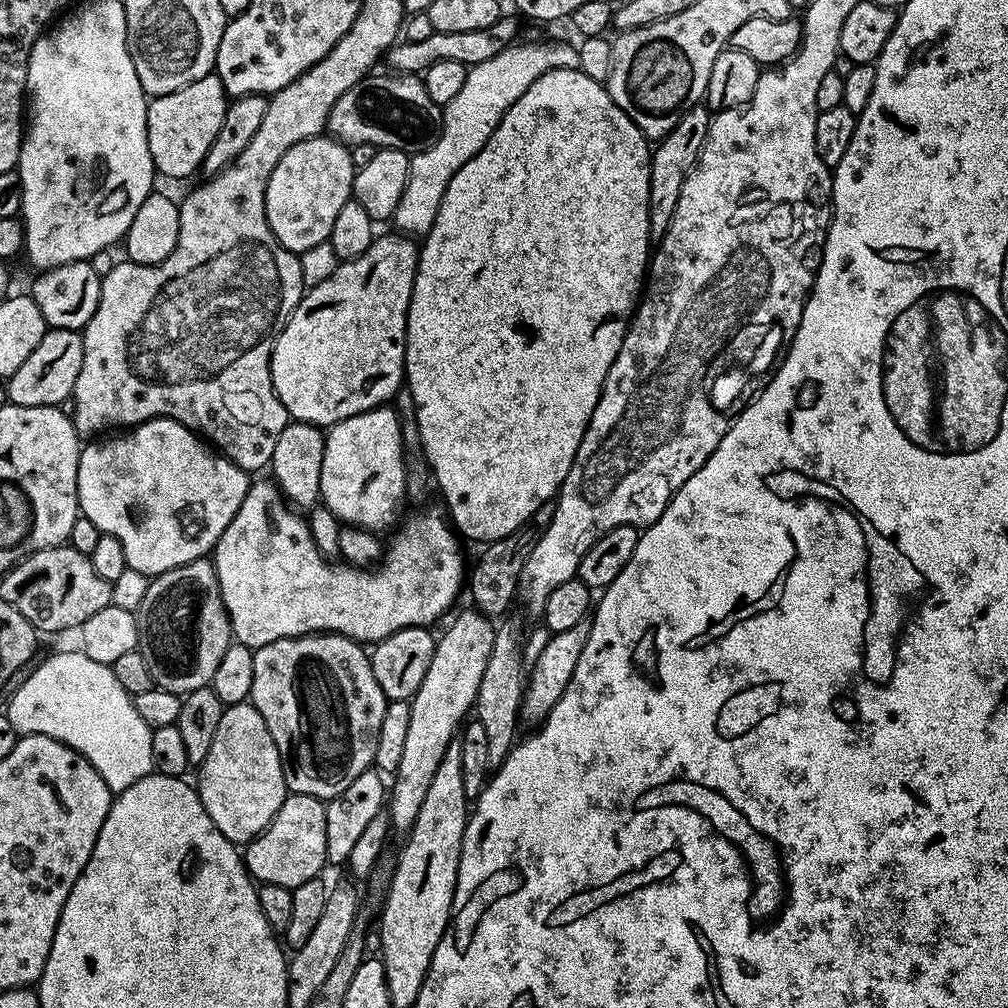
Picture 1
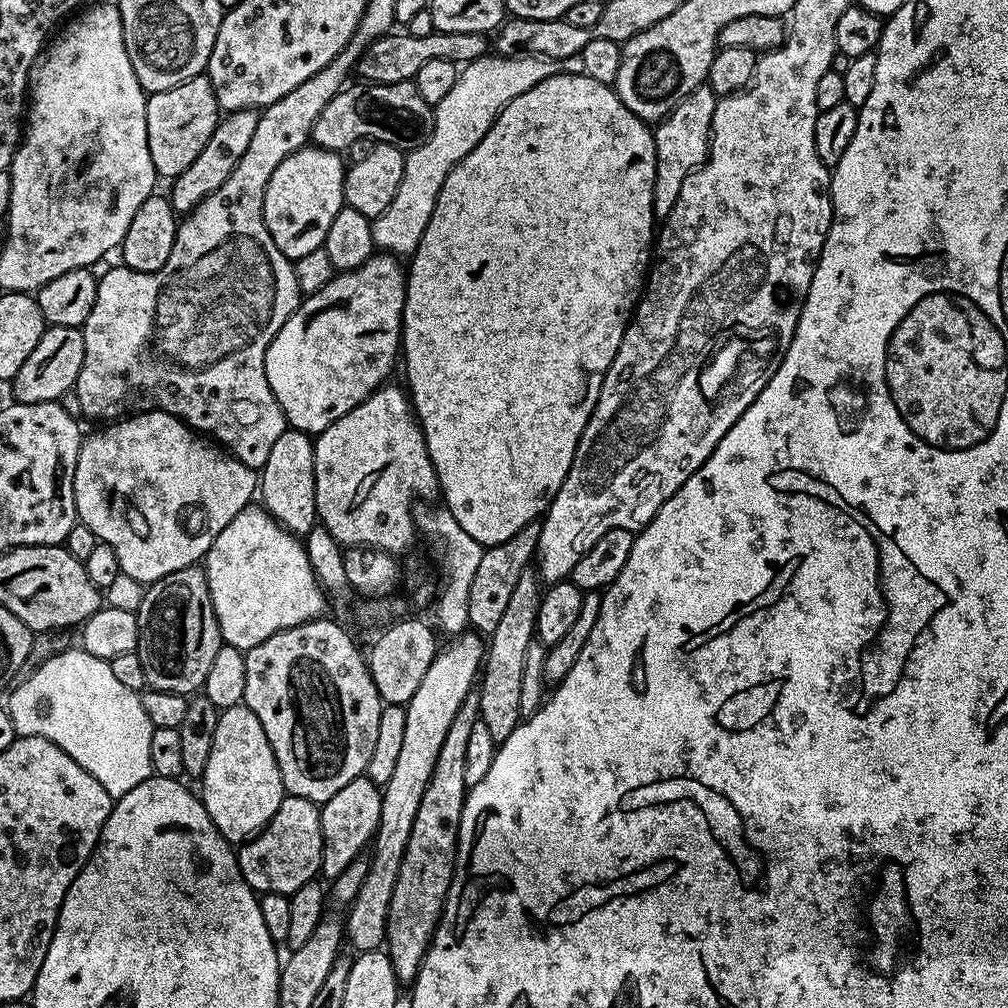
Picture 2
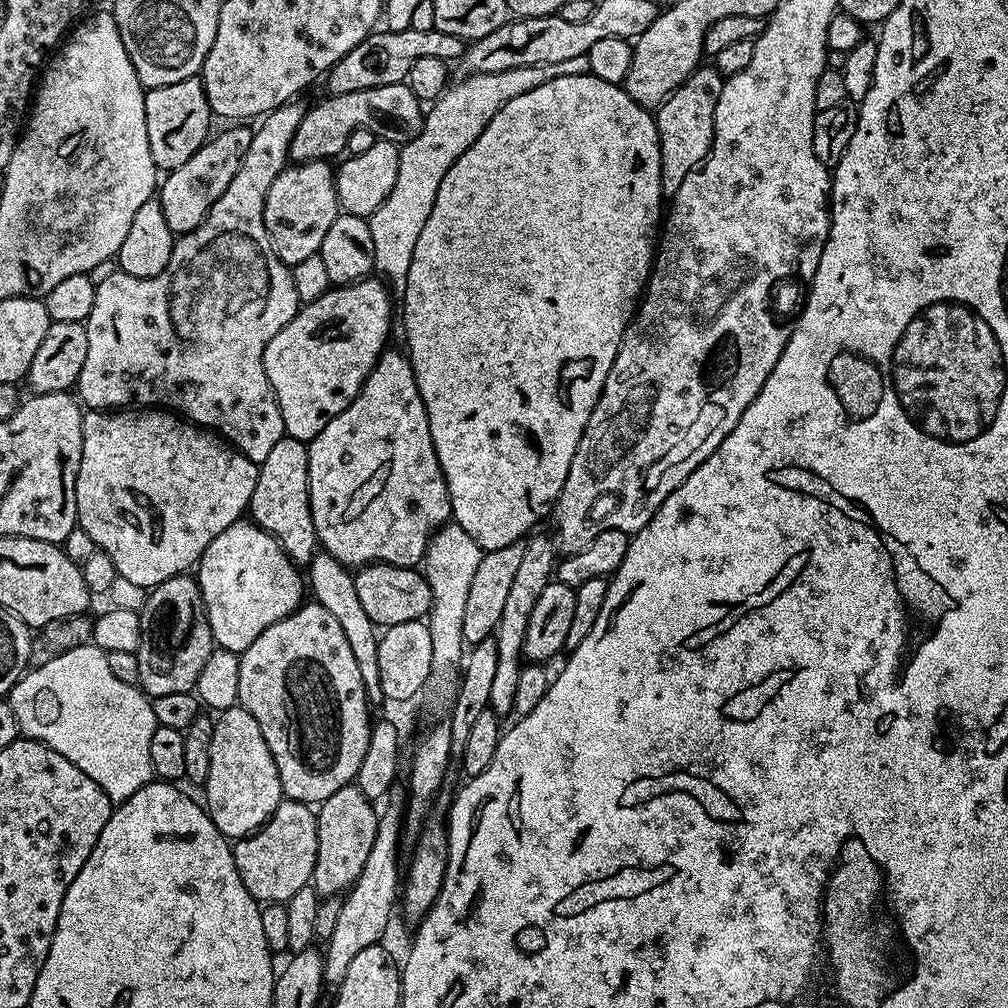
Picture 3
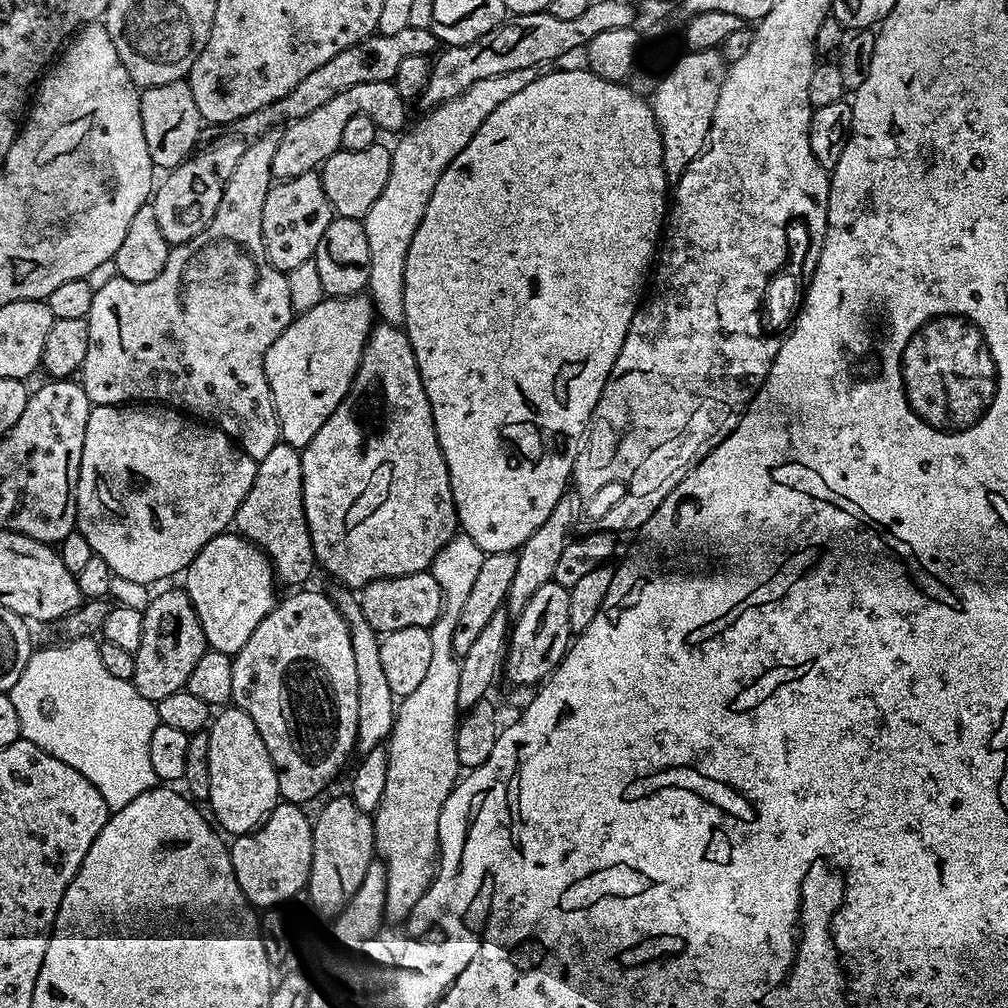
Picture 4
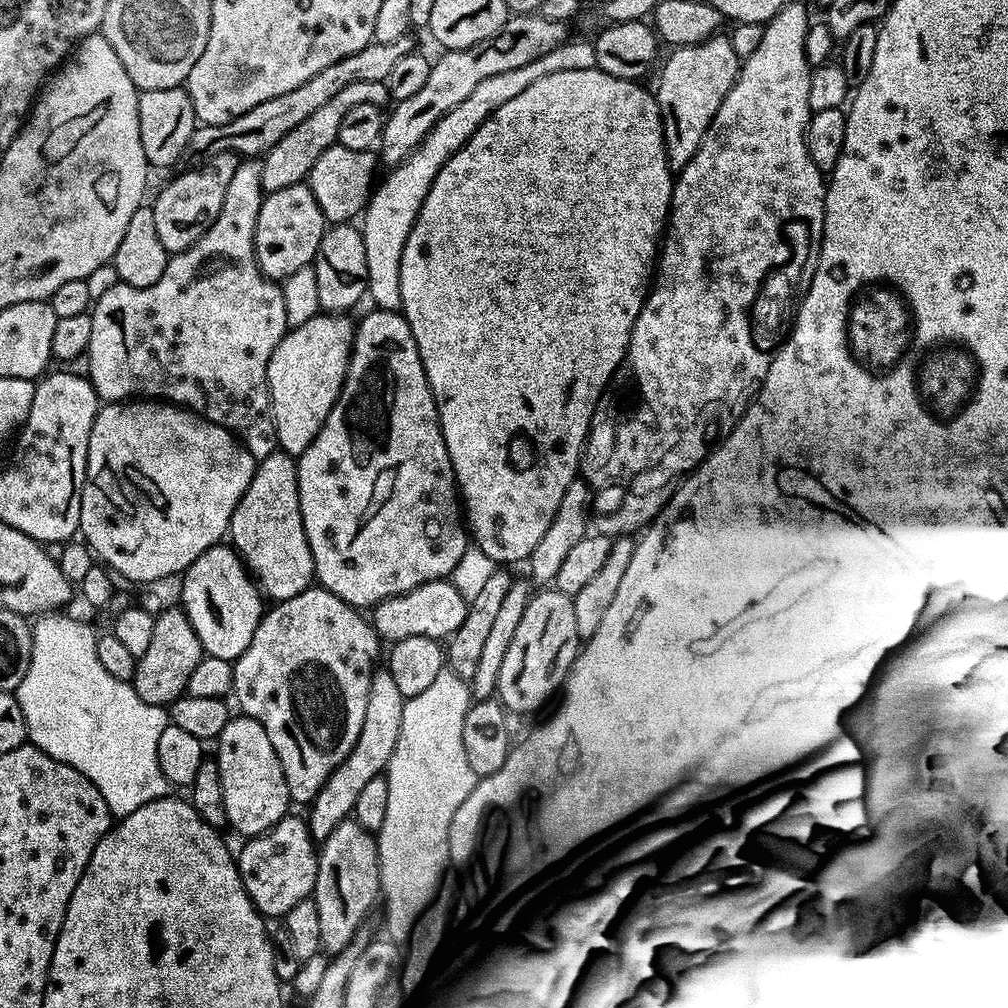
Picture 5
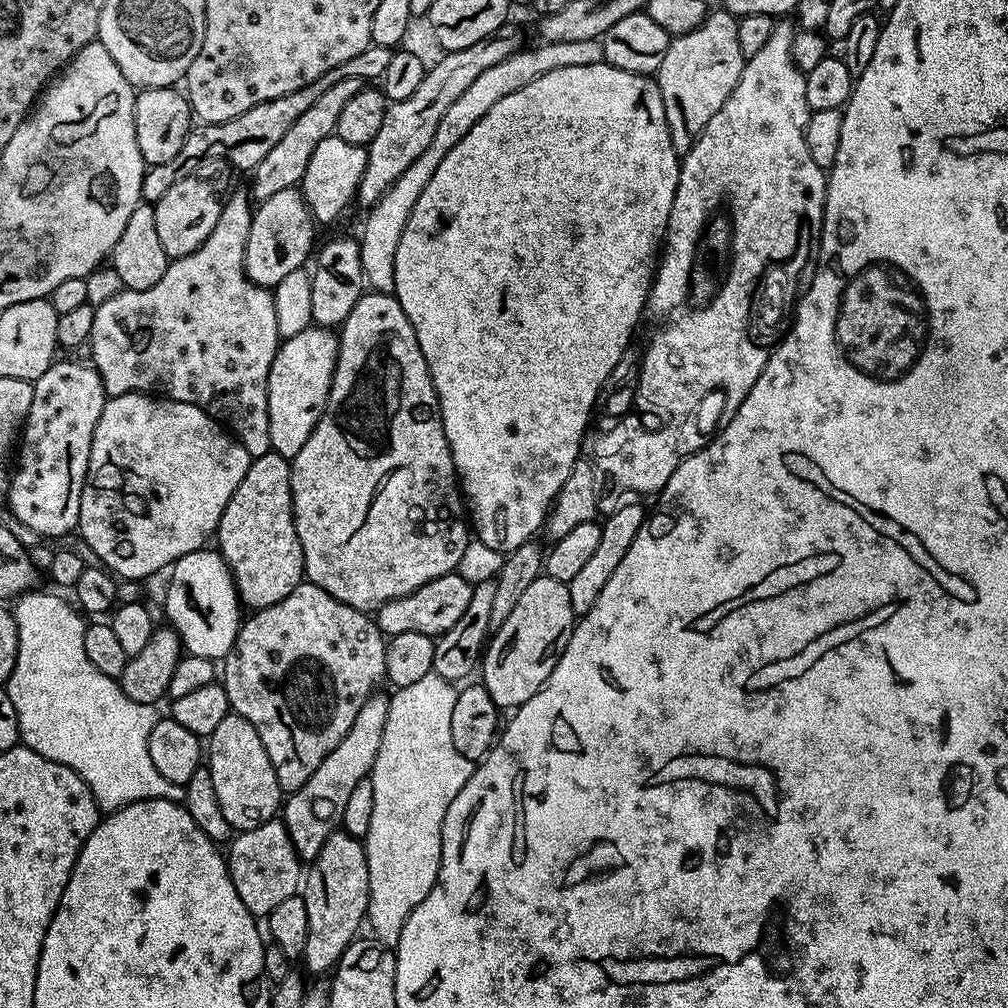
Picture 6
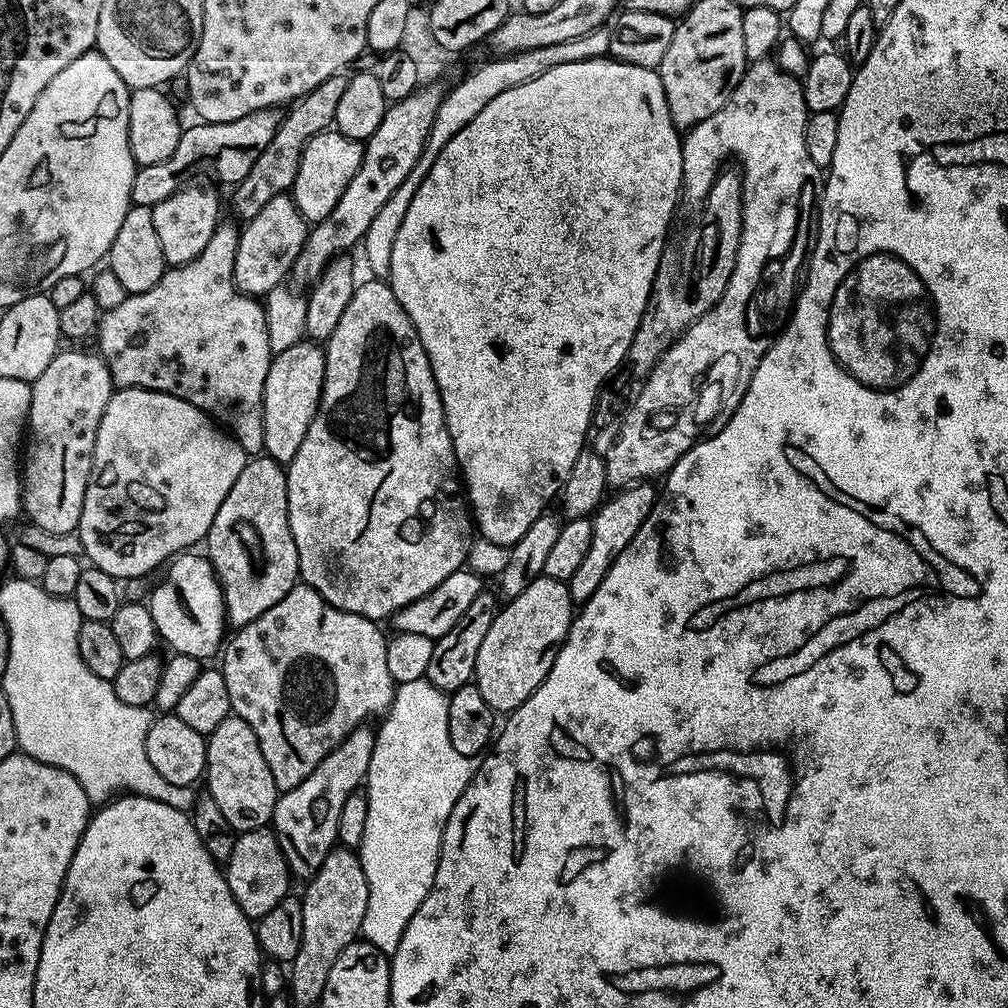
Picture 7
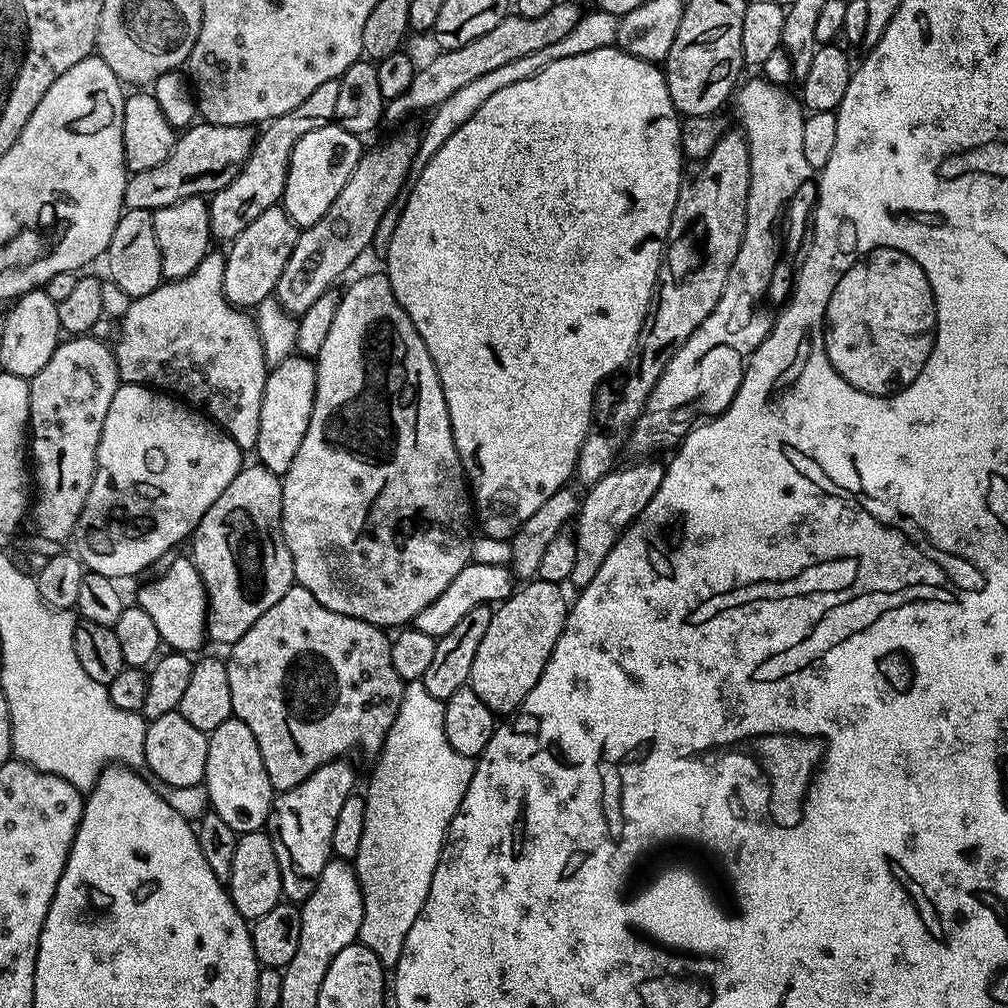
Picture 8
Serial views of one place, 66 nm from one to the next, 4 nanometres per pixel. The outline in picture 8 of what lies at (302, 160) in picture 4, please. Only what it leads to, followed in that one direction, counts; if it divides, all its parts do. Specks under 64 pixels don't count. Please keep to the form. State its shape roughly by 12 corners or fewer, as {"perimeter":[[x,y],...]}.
{"perimeter":[[339,80],[267,121],[208,200],[217,241],[281,203],[294,142],[335,121]]}

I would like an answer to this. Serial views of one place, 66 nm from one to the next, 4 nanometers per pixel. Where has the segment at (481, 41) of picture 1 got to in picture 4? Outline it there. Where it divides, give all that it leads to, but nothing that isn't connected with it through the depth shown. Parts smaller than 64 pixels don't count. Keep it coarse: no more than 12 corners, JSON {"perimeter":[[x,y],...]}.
{"perimeter":[[431,28],[367,36],[310,70],[290,94],[230,125],[262,136],[362,82],[395,81],[431,57]]}

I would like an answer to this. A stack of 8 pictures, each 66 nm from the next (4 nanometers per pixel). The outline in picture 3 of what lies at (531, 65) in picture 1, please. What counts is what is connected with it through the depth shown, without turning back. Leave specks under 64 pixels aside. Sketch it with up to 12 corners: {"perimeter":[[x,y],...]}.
{"perimeter":[[588,57],[474,72],[400,145],[398,179],[367,217],[375,271],[406,290],[446,170],[510,98]]}

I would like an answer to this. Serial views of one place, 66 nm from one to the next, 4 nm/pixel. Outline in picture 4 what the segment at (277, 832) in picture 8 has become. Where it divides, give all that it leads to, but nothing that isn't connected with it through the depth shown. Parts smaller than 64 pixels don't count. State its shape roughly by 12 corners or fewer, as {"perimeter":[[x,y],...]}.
{"perimeter":[[357,593],[330,595],[348,623],[358,669],[355,751],[391,736],[398,704],[382,670],[381,637]]}

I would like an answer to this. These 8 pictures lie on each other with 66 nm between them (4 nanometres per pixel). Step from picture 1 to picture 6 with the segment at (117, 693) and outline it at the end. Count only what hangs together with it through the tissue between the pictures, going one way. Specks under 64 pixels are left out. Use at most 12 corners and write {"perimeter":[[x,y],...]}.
{"perimeter":[[36,591],[12,610],[6,691],[23,743],[101,813],[183,801],[148,716],[92,716],[85,619]]}

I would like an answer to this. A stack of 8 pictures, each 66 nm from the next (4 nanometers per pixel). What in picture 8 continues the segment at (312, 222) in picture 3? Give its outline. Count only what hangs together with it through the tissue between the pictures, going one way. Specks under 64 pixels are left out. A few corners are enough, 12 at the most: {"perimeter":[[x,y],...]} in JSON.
{"perimeter":[[277,206],[227,245],[224,296],[255,309],[275,293],[298,229]]}

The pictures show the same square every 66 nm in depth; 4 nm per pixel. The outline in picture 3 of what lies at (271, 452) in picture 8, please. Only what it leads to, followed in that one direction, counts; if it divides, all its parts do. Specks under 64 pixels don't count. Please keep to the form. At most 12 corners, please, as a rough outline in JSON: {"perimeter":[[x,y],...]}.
{"perimeter":[[333,286],[264,351],[287,435],[342,414],[386,350],[390,289]]}

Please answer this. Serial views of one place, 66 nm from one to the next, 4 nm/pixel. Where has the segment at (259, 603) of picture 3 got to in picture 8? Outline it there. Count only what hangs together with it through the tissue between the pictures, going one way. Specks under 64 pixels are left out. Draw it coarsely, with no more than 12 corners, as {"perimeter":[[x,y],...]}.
{"perimeter":[[191,559],[137,590],[173,652],[206,644],[208,596]]}

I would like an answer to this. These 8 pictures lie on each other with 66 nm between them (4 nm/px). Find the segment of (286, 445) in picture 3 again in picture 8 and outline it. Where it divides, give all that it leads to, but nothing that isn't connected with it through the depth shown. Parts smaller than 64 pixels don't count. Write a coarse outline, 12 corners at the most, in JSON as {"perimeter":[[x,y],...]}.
{"perimeter":[[258,462],[190,537],[206,636],[230,646],[290,590],[282,480]]}

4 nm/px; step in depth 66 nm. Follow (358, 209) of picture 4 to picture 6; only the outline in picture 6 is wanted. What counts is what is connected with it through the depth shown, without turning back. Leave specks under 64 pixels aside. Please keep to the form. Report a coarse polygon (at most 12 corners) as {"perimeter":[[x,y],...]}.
{"perimeter":[[318,142],[298,185],[317,225],[334,223],[366,174],[367,147]]}

